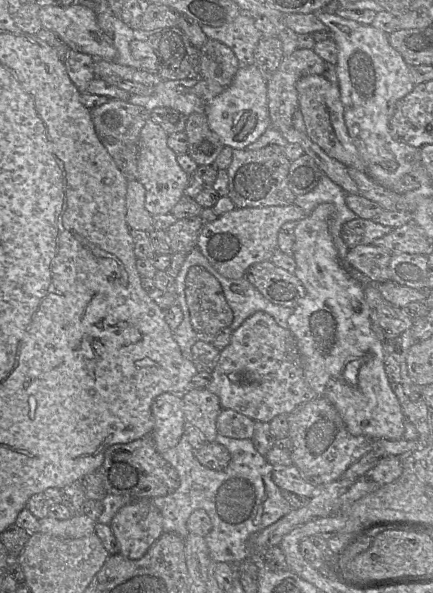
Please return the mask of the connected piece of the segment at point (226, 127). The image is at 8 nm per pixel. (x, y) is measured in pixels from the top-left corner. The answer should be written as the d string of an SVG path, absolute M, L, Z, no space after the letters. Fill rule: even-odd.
M254 65L240 66L232 83L205 105L210 129L224 146L232 149L247 149L271 126L268 109L266 77Z

